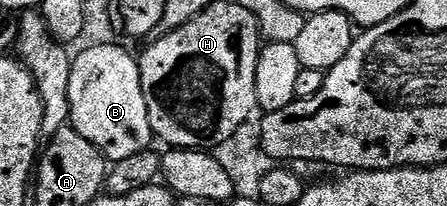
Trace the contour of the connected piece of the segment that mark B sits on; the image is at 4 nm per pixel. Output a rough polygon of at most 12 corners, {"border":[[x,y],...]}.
{"border":[[88,45],[70,71],[71,128],[109,162],[154,138],[140,63]]}

